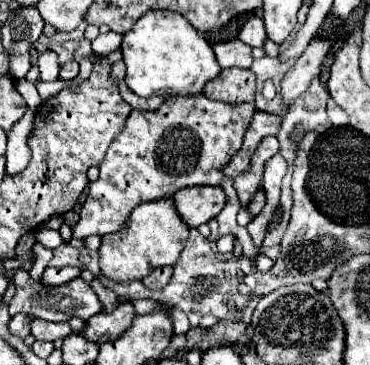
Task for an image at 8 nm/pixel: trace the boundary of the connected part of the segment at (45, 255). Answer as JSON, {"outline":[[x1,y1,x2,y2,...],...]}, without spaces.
{"outline":[[34,244,34,252,36,252,36,264,34,264,34,268,32,268,30,276,36,280,38,276,42,276,44,268,46,268,46,266,48,266,48,262,52,260,52,250,44,248,42,244]]}

